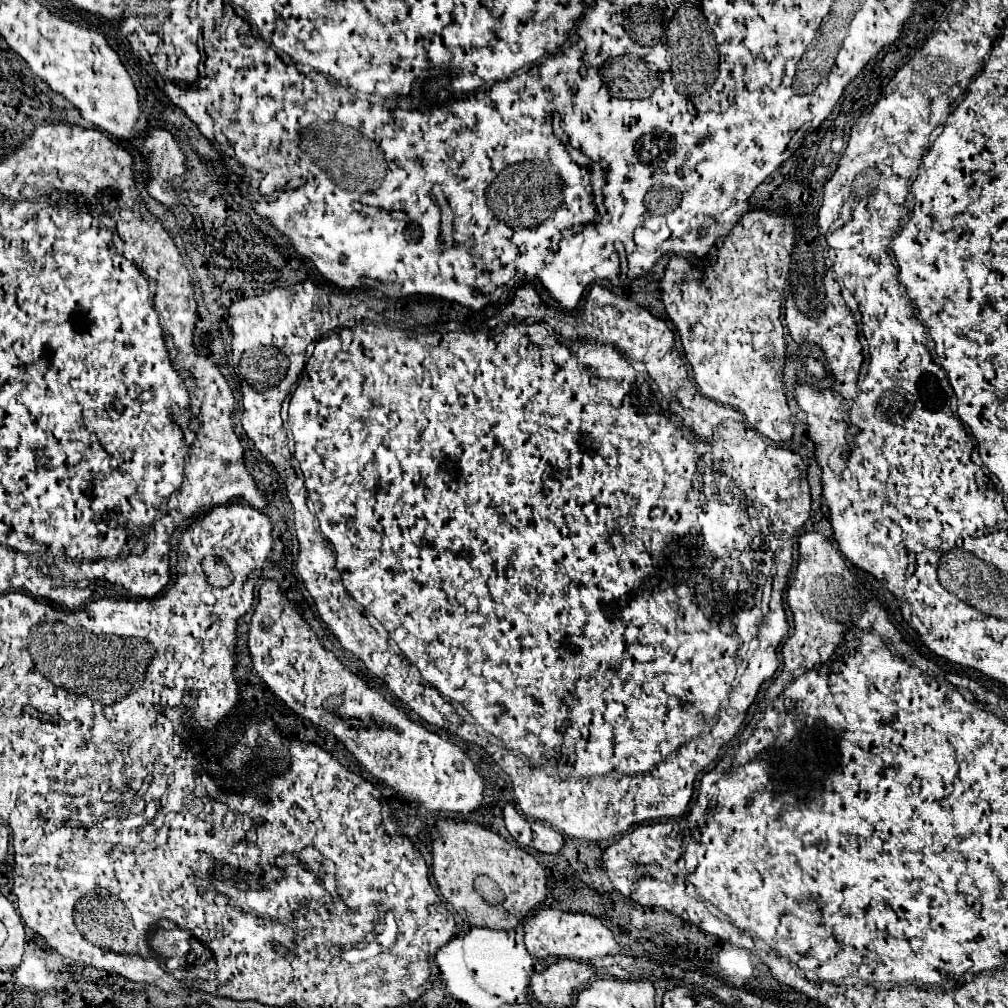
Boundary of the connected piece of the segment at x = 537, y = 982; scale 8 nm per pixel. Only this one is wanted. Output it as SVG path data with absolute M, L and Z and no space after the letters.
M612 956L585 963L582 960L562 959L550 965L544 973L530 979L530 989L538 1003L568 1007L576 989L584 987L596 972L606 972L612 965Z

